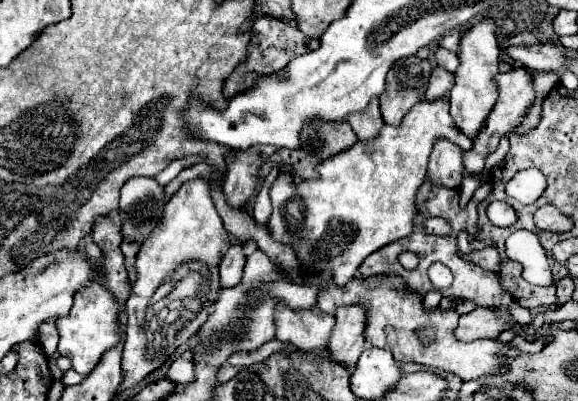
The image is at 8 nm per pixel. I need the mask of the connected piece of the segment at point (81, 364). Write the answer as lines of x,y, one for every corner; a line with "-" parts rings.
90,282
90,286
80,288
74,294
74,308
70,308
68,316
58,318
56,328
60,334
58,354
66,356
72,362
72,370
80,376
88,376
102,354
118,342
118,304
98,282

